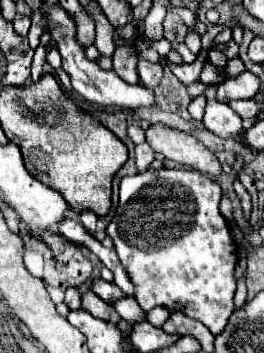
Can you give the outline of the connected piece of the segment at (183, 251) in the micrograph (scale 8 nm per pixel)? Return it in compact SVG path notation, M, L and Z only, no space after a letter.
M161 168L161 170L145 170L145 172L139 172L135 176L125 176L121 180L121 184L119 184L119 206L115 210L115 216L113 216L111 224L107 226L107 234L113 238L115 250L119 254L119 260L125 266L131 282L135 284L135 300L139 302L139 306L145 312L151 310L151 308L155 308L155 306L167 306L171 312L173 310L181 310L183 314L187 314L187 316L203 322L213 334L219 334L219 330L223 330L223 326L227 324L229 316L235 310L235 302L233 302L233 296L235 296L233 268L237 264L237 246L235 246L235 242L231 238L227 220L219 214L219 202L221 202L221 188L219 188L217 180L207 178L205 174L199 174L195 170L167 170L167 168Z

